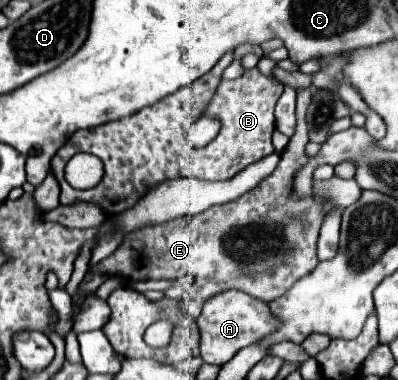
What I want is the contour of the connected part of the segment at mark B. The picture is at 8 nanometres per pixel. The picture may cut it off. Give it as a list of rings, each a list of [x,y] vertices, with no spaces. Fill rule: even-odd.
[[[227,52],[227,56],[223,56],[205,76],[197,78],[185,88],[179,88],[175,94],[169,94],[153,106],[147,106],[131,116],[107,122],[103,126],[75,132],[51,160],[51,172],[61,186],[61,204],[67,206],[75,202],[93,202],[107,216],[121,214],[163,180],[173,180],[181,176],[199,180],[229,180],[245,166],[275,152],[271,144],[271,134],[275,128],[273,110],[279,96],[283,94],[283,84],[275,78],[263,76],[257,68],[245,70],[245,74],[237,80],[225,80],[225,118],[213,142],[209,142],[205,148],[195,150],[183,140],[187,128],[201,116],[203,108],[209,104],[221,80],[221,74],[231,64],[231,60],[233,54]],[[111,123],[115,129],[111,129]],[[79,150],[95,154],[103,160],[105,176],[95,188],[75,190],[65,181],[63,170],[69,158],[75,156]]]

